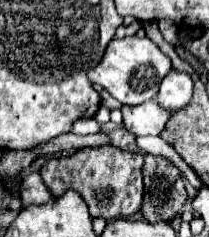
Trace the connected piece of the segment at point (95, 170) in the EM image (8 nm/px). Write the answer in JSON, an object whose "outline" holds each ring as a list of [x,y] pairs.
{"outline":[[[104,144],[96,148],[82,148],[72,156],[50,158],[42,166],[40,174],[54,196],[62,196],[66,190],[74,188],[88,204],[92,218],[102,216],[106,220],[114,220],[114,218],[132,216],[140,210],[142,190],[144,190],[142,164],[144,156],[140,152],[124,152],[120,148]]]}

